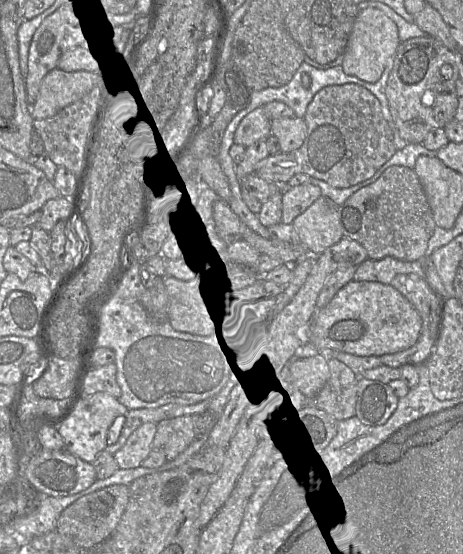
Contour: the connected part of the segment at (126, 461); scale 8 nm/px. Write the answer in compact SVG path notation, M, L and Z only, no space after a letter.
M148 422L138 427L127 439L124 446L114 453L114 458L121 469L139 467L152 448L157 430L157 423Z

